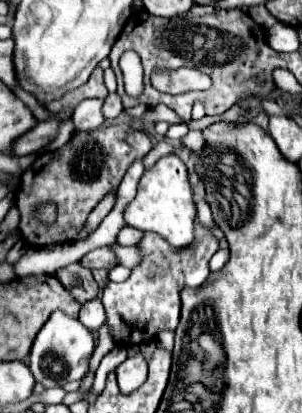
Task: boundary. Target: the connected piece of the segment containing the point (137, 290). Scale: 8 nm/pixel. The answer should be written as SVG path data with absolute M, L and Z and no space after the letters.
M195 220L195 240L185 248L173 248L159 234L145 232L135 248L139 250L141 262L131 270L131 276L117 284L109 282L103 288L103 306L107 312L109 334L117 344L141 344L155 340L163 330L176 330L181 312L180 292L185 286L197 288L209 276L209 258L215 250L211 246L219 246L219 240Z

